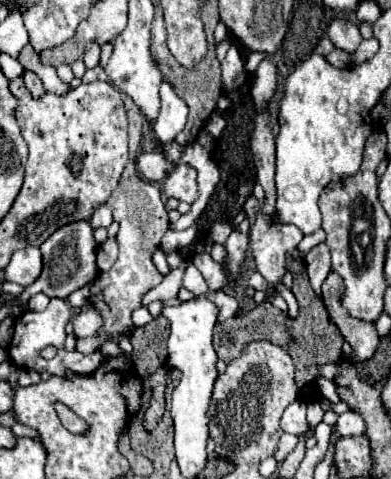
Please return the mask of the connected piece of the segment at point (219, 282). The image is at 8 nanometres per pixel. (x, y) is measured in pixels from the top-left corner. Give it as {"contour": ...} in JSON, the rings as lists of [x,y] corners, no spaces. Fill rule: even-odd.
{"contour":[[[201,252],[201,254],[195,254],[193,258],[193,264],[199,268],[199,272],[203,274],[205,282],[209,284],[211,290],[221,290],[227,286],[229,278],[227,278],[227,272],[221,264],[213,262],[211,256],[207,252]]]}

